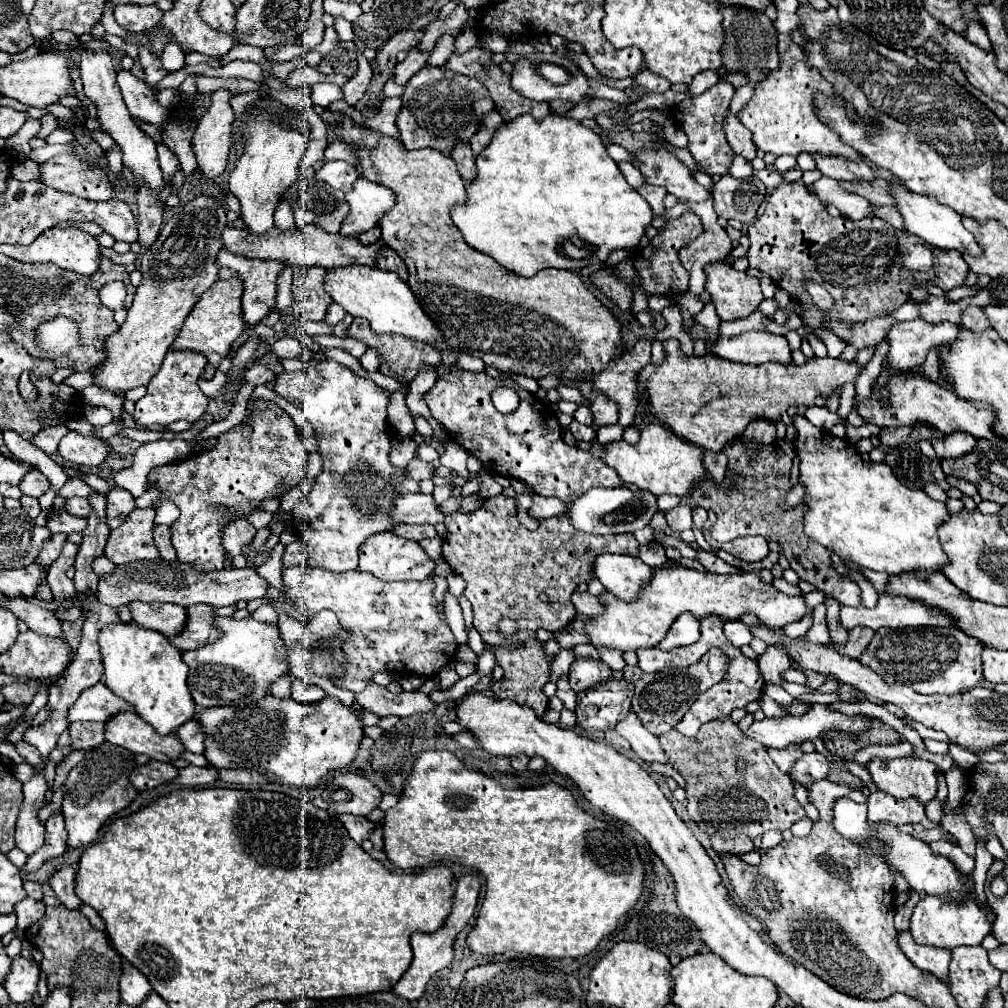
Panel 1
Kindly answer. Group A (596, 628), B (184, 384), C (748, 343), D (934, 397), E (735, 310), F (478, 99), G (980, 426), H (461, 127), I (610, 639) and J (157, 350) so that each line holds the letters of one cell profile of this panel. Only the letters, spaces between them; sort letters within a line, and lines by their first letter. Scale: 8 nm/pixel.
A I
B
C
D G
E
F H
J

